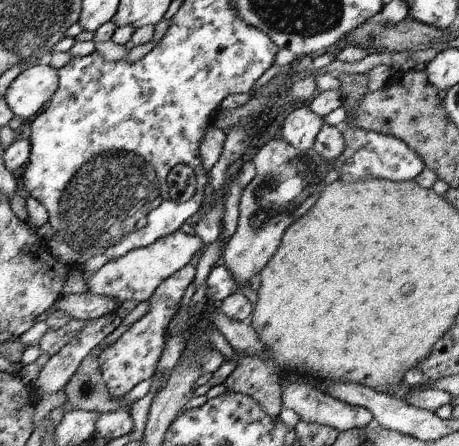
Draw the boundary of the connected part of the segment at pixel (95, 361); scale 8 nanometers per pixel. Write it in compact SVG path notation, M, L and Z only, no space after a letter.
M89 353L81 362L78 370L66 384L64 392L68 402L70 402L74 408L78 408L78 410L85 412L115 412L122 410L125 407L128 409L132 403L129 400L123 399L123 397L117 399L110 396L110 393L106 388L106 383L102 379L99 357L92 353Z

